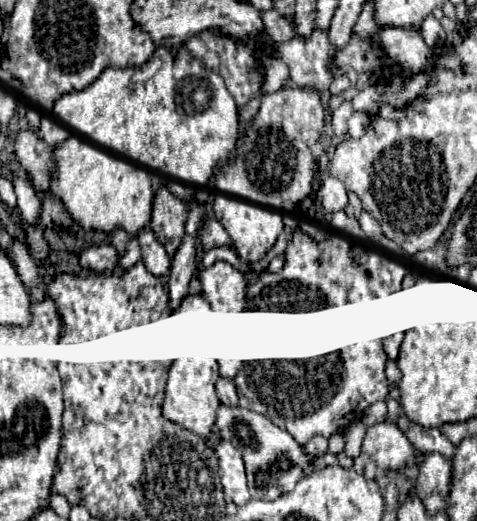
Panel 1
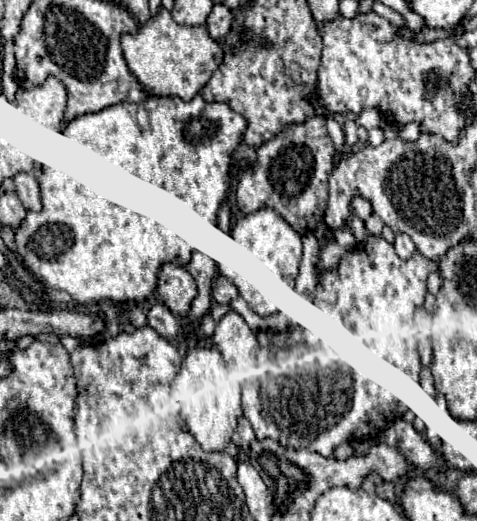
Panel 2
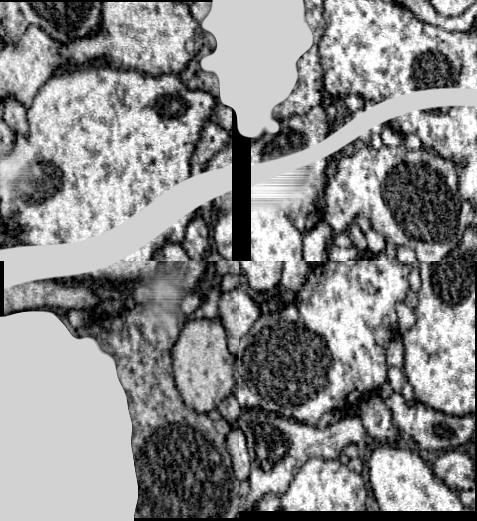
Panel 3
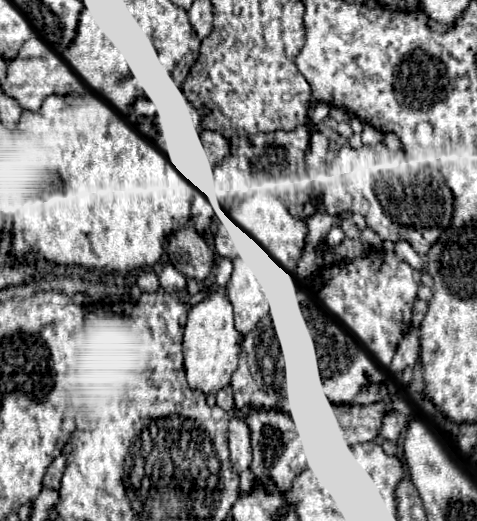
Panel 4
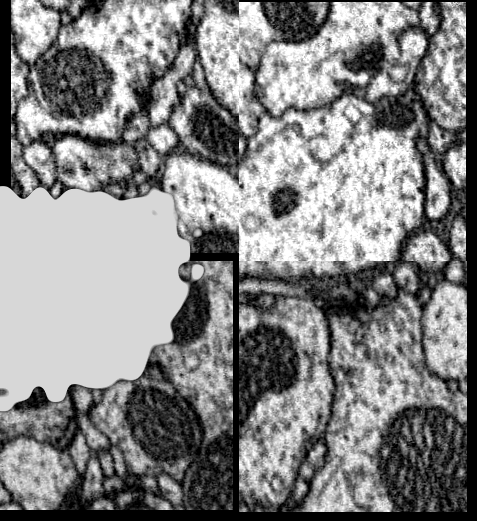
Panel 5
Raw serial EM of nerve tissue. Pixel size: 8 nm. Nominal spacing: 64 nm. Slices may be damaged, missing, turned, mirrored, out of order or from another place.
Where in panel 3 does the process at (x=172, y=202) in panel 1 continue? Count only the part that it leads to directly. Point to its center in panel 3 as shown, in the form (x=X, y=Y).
(x=185, y=266)

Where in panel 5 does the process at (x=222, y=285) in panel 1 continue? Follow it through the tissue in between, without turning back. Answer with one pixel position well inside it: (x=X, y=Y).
(x=36, y=27)

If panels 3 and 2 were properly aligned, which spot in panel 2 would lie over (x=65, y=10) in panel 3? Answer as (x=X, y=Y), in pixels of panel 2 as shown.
(x=82, y=51)

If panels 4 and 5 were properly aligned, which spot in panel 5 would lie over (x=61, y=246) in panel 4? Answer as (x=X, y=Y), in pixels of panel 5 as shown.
(x=291, y=259)

